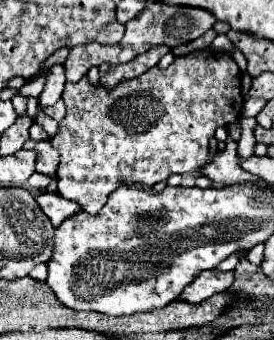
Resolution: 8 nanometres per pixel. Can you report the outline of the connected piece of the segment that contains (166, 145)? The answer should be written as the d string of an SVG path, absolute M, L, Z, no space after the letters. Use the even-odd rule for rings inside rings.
M205 49L175 57L167 69L153 67L113 89L93 85L85 75L83 81L65 85L63 101L67 115L61 119L57 135L49 139L61 157L57 167L59 193L65 199L77 201L83 211L97 215L111 191L121 183L153 187L173 173L197 173L207 163L207 145L215 129L233 123L241 115L241 71L229 55Z

